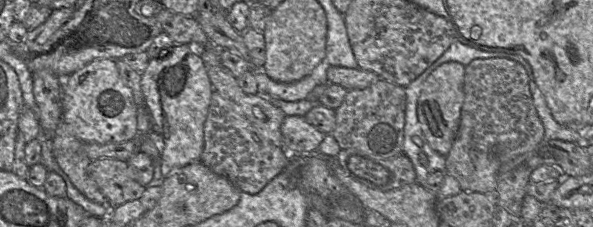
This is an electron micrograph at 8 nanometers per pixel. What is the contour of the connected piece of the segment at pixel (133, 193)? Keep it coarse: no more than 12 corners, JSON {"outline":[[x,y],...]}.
{"outline":[[96,159],[88,175],[112,208],[145,190],[126,161]]}

